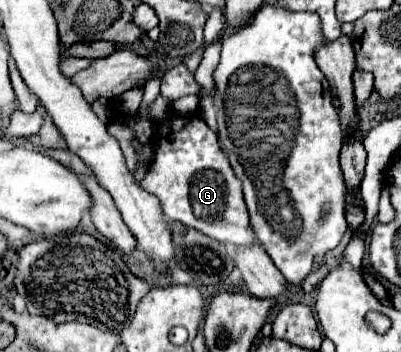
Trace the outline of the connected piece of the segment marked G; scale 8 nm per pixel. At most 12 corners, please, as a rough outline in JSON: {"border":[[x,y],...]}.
{"border":[[158,97],[140,185],[164,215],[236,247],[256,243],[242,181],[198,115]]}

